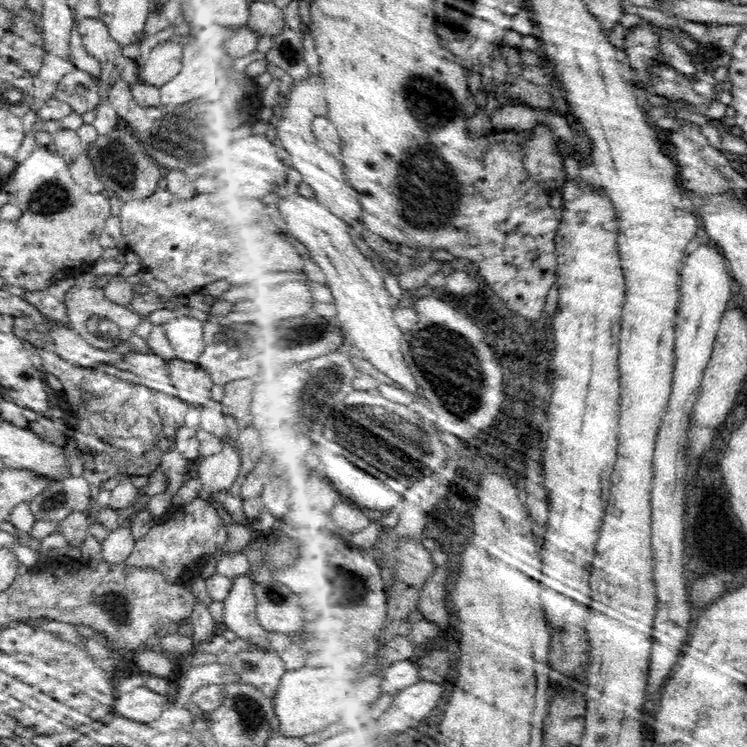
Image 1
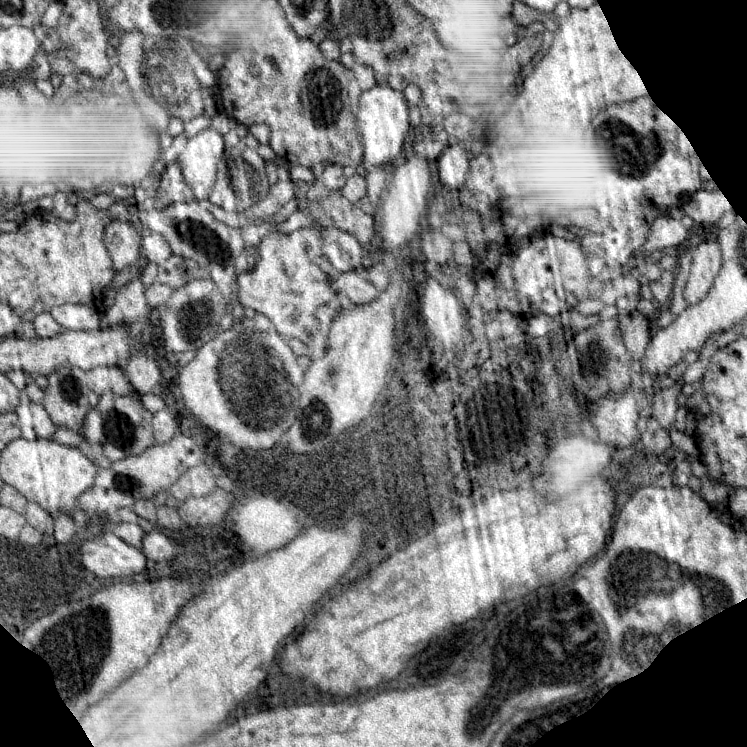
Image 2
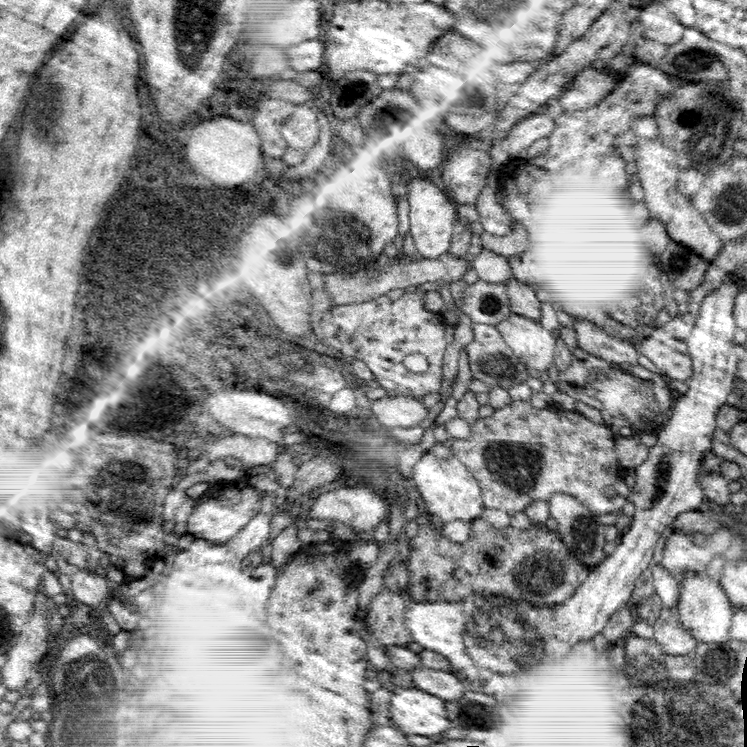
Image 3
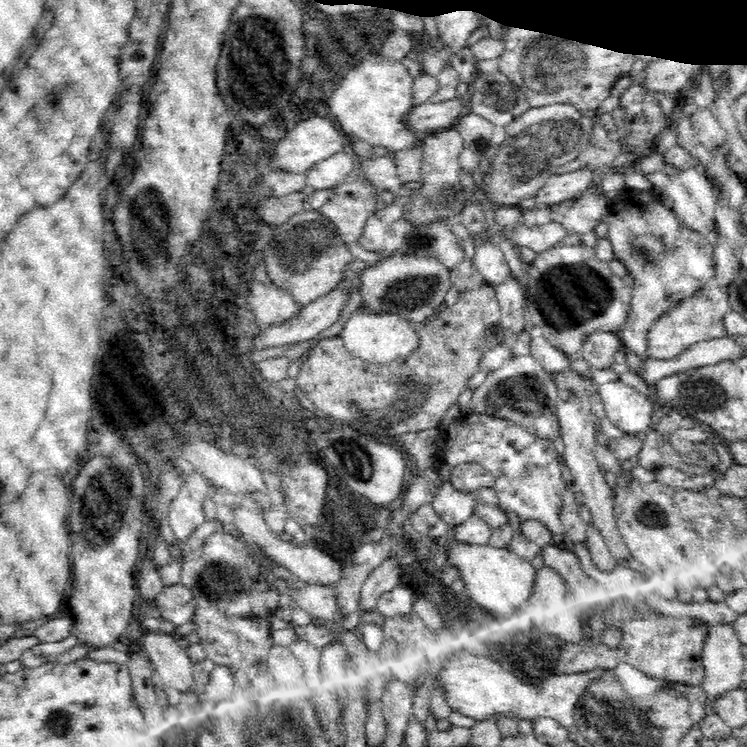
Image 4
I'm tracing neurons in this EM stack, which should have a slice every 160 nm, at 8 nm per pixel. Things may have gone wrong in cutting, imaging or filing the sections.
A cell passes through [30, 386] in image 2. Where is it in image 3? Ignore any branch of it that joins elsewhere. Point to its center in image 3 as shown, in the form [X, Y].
[456, 54]

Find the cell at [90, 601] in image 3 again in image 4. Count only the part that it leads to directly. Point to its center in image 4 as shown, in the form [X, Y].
[171, 661]

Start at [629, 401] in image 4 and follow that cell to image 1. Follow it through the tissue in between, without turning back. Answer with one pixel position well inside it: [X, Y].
[184, 334]

